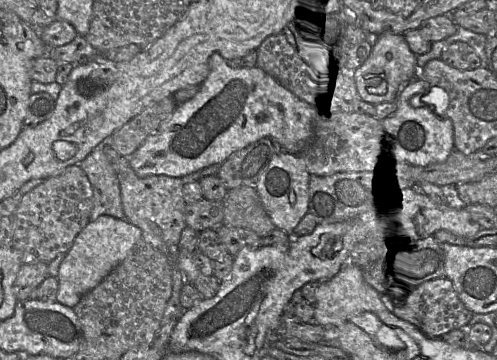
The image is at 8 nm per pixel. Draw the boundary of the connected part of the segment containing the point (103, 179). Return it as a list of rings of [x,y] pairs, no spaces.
[[[105,144],[97,146],[79,166],[93,191],[91,220],[103,215],[125,219],[119,181],[115,167],[105,152]]]

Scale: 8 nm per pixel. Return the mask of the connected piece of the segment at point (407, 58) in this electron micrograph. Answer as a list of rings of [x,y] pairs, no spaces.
[[[390,30],[379,35],[366,61],[353,69],[357,89],[362,100],[374,105],[382,102],[395,101],[401,91],[415,76],[417,55],[412,52],[404,35]]]

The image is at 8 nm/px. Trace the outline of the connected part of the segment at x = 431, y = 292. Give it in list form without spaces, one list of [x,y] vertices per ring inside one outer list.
[[[446,277],[428,280],[415,285],[403,292],[403,304],[415,316],[424,330],[424,337],[442,337],[448,332],[463,329],[467,326],[473,316],[459,298],[453,283]]]

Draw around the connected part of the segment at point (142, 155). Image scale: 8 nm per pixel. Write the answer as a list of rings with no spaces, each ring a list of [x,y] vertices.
[[[217,52],[213,53],[210,56],[209,68],[209,74],[204,80],[204,82],[201,84],[198,92],[188,101],[182,103],[181,105],[177,105],[174,112],[161,123],[161,125],[155,132],[153,132],[147,137],[143,141],[143,143],[137,148],[134,154],[129,157],[129,165],[138,177],[145,178],[148,176],[159,175],[169,177],[183,177],[212,165],[221,165],[235,152],[246,148],[247,146],[257,142],[262,138],[274,138],[282,145],[284,150],[290,153],[294,153],[296,155],[301,155],[313,141],[316,135],[316,121],[318,117],[318,109],[300,100],[290,90],[281,85],[275,78],[266,73],[264,70],[262,70],[258,66],[253,68],[233,69],[228,66],[227,60],[225,60]]]

